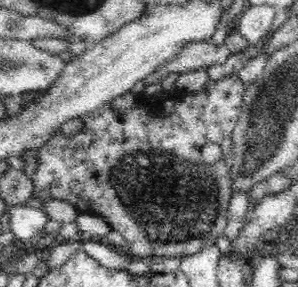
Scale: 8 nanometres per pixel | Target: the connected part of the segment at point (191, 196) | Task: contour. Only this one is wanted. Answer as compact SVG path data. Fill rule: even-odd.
M238 75L222 77L218 83L217 81L209 79L206 85L198 92L180 92L178 94L178 101L176 101L176 107L174 107L174 115L170 113L168 117L157 117L151 109L145 109L145 107L134 107L134 109L130 109L130 111L117 113L110 104L102 105L102 109L96 109L94 113L81 117L81 120L84 121L84 130L86 131L82 131L82 133L78 133L78 135L77 133L74 133L74 135L65 135L61 130L56 131L56 133L50 137L50 141L48 141L46 145L42 145L40 149L32 149L32 151L21 153L21 159L24 161L23 170L33 181L33 198L37 198L38 200L60 199L61 201L66 201L74 205L82 213L98 215L104 218L104 221L108 223L111 229L123 235L126 242L124 252L130 258L143 260L172 256L180 256L183 258L196 253L198 249L201 249L206 244L214 244L216 239L223 234L224 228L229 222L229 205L230 199L232 199L232 178L230 178L230 169L232 159L234 159L233 146L235 145L233 143L233 134L242 114L247 89L247 82L243 81ZM209 143L220 146L223 152L221 158L214 164L206 163L201 155L201 149L204 145Z

